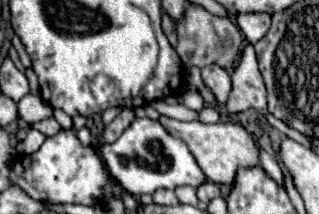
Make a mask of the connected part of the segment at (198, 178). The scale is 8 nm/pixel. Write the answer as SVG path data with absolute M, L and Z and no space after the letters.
M148 117L134 119L134 123L114 143L104 143L100 153L116 181L134 197L154 193L156 189L176 189L180 185L198 187L206 181L186 143L172 137L158 121Z

